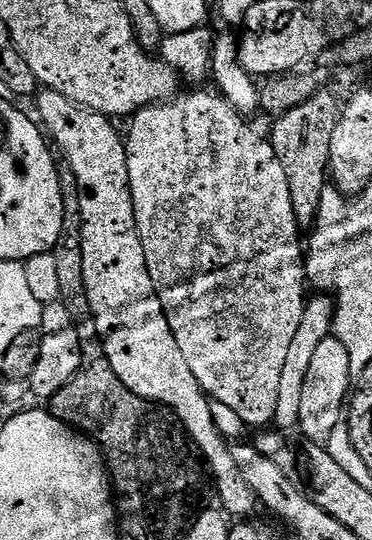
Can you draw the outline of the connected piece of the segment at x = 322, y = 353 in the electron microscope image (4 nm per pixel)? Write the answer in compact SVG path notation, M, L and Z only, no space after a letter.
M333 335L326 337L316 347L308 373L304 375L304 391L300 394L300 419L298 429L310 443L325 443L332 435L332 427L340 424L344 406L352 389L352 370L348 363L348 351Z

